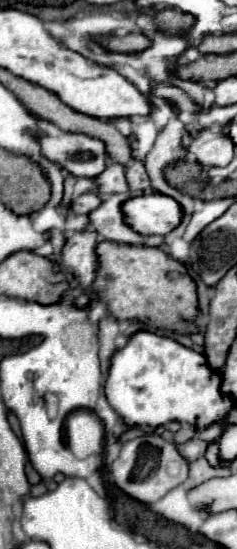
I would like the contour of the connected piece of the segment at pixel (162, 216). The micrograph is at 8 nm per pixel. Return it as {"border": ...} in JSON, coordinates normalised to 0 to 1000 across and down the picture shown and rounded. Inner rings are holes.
{"border":[[[578,355],[519,373],[536,410],[595,428],[705,428],[755,413],[772,377],[705,355]]]}

